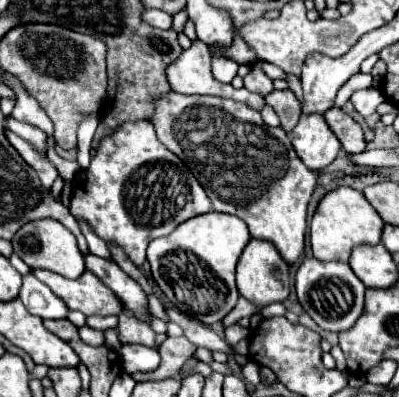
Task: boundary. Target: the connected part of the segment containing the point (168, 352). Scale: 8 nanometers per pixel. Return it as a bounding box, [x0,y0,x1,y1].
[147,338,195,380]

